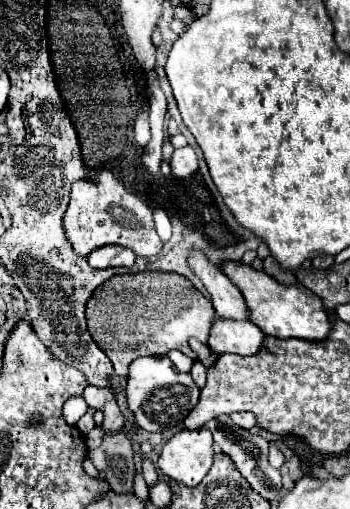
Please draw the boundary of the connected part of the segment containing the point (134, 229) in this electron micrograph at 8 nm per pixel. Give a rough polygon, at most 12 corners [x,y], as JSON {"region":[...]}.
{"region":[[110,172],[76,180],[62,218],[74,254],[156,256],[152,208]]}

